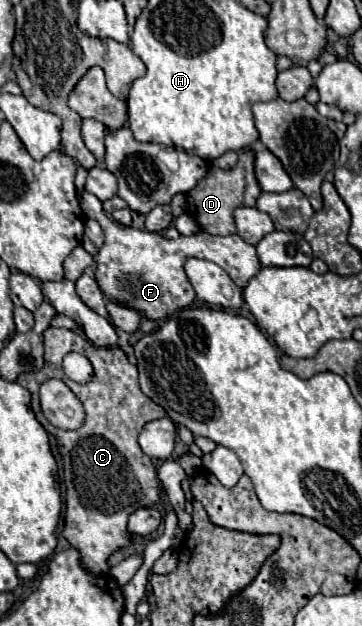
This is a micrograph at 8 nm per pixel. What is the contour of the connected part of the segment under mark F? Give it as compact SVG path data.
M80 191L78 199L86 217L96 219L104 231L104 243L94 255L94 263L96 263L94 275L100 291L108 301L144 313L146 319L160 321L194 303L196 297L192 297L192 285L184 275L184 261L190 257L206 259L220 265L240 289L244 289L248 281L260 271L256 249L246 241L242 241L236 233L220 237L220 235L210 235L200 231L188 237L180 235L176 241L168 241L160 233L140 231L134 227L124 229L120 223L112 221L104 213L102 201L98 201L94 195L86 191Z

